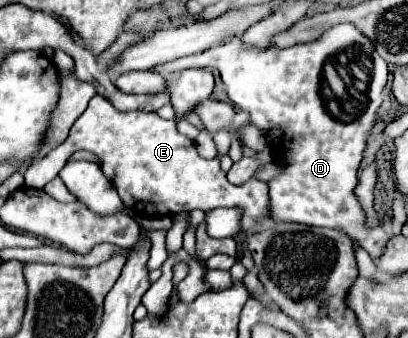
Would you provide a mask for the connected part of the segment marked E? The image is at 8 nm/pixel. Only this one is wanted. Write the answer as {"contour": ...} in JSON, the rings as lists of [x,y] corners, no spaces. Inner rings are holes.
{"contour":[[[95,95],[89,107],[73,123],[69,137],[55,147],[43,159],[37,159],[25,171],[25,185],[41,189],[51,181],[57,171],[65,165],[71,153],[87,149],[97,153],[105,177],[119,189],[119,197],[141,211],[157,211],[161,215],[179,211],[209,211],[217,207],[241,207],[243,209],[243,231],[249,231],[255,223],[269,217],[269,195],[267,183],[249,179],[245,185],[235,187],[227,181],[219,167],[219,159],[201,159],[195,145],[181,135],[175,121],[157,117],[155,113],[143,111],[117,111],[105,97]]]}

